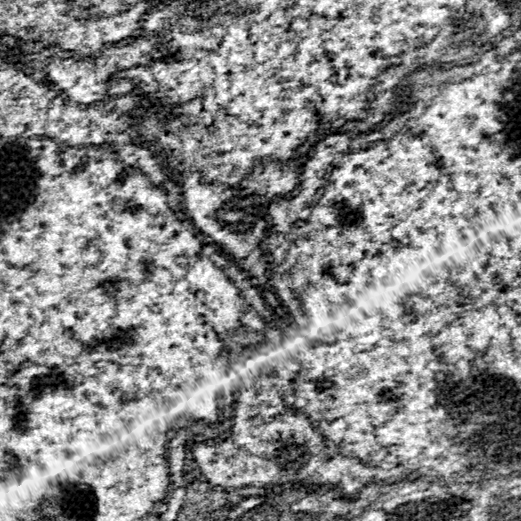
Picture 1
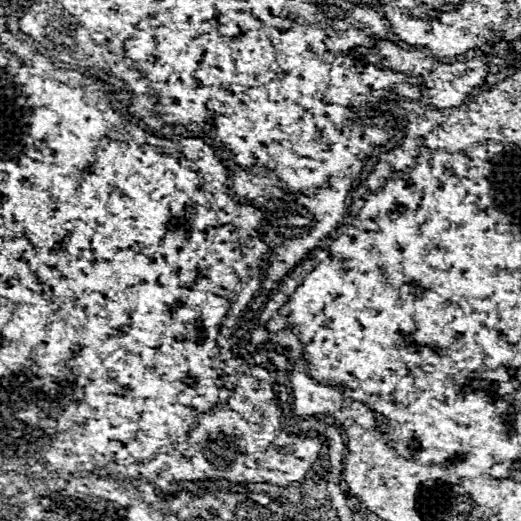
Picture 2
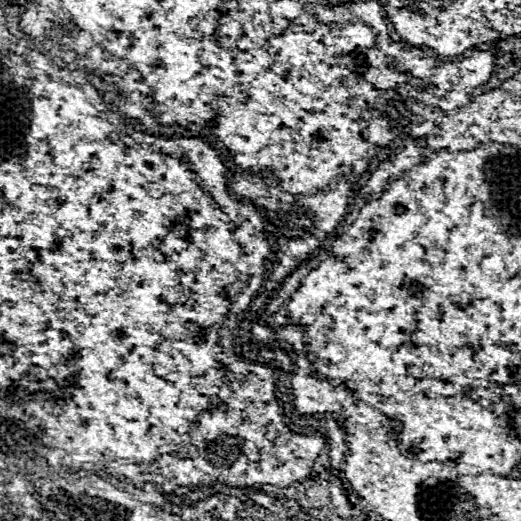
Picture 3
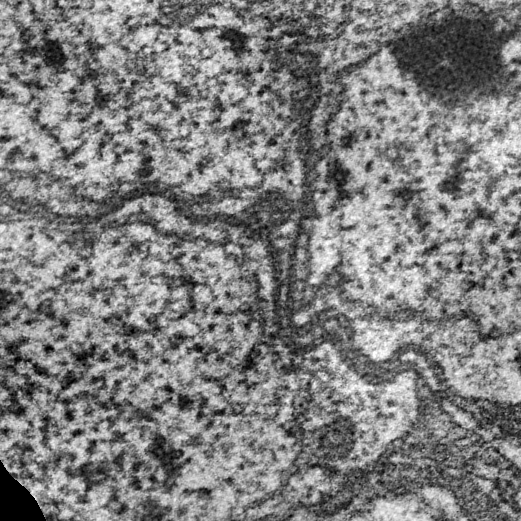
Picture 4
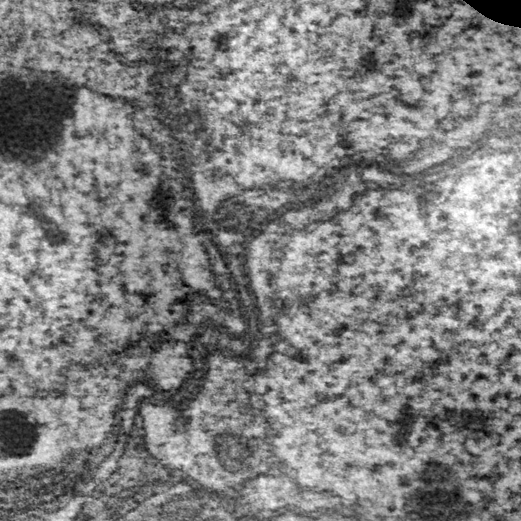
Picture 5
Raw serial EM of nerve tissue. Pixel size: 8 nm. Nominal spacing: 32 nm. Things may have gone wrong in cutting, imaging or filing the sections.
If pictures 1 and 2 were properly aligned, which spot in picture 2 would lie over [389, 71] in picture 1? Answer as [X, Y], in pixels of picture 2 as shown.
[139, 75]

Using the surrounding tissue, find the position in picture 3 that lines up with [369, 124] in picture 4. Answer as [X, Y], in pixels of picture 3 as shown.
[427, 207]

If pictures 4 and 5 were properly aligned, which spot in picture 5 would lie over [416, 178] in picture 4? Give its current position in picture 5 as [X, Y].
[88, 223]

